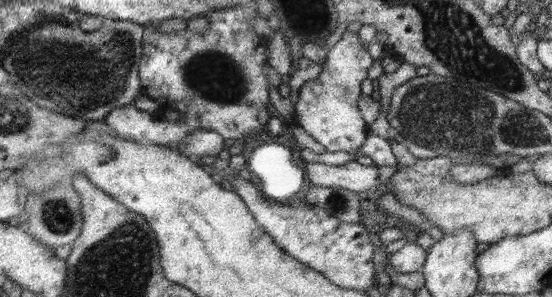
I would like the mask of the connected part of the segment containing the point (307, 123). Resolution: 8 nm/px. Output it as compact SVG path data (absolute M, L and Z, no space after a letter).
M345 30L340 40L326 50L318 77L307 80L300 87L296 103L291 109L294 123L324 147L326 152L344 151L345 154L356 155L366 140L366 123L361 119L357 102L361 97L360 83L367 78L367 71L374 61L357 33Z

